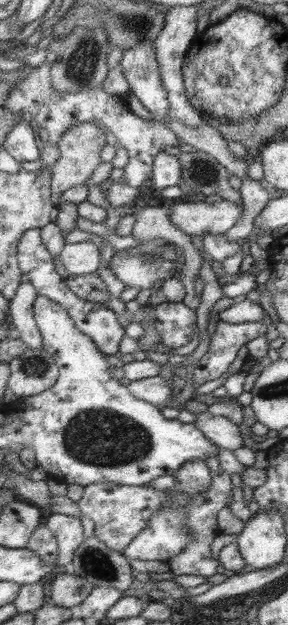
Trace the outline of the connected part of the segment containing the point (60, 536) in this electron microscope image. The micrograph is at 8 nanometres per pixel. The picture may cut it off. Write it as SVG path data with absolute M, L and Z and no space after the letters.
M50 513L44 526L55 537L59 566L61 567L71 562L75 546L81 544L81 540L83 540L83 530L81 529L79 519L75 518L75 516L67 516L66 514Z

